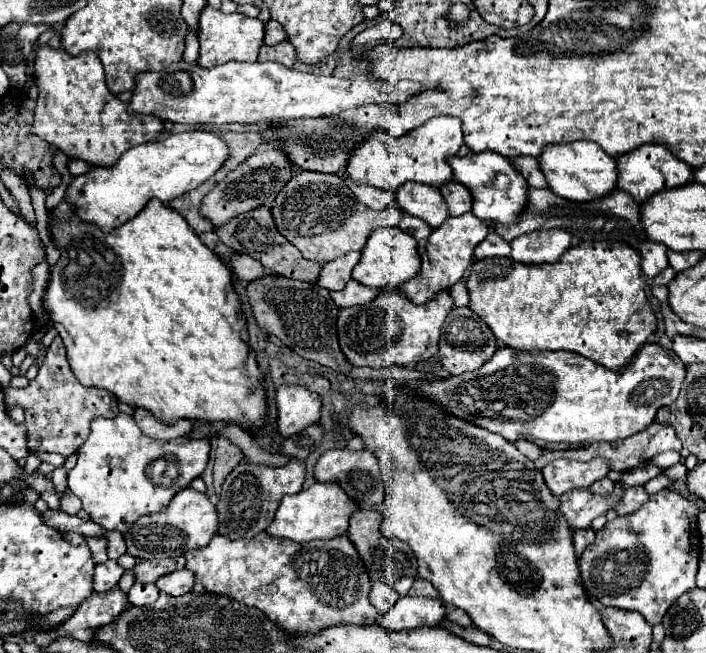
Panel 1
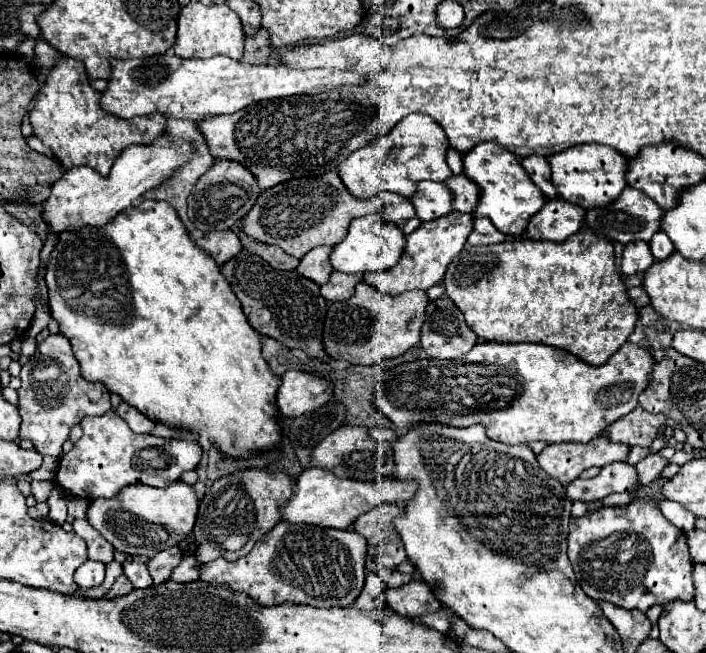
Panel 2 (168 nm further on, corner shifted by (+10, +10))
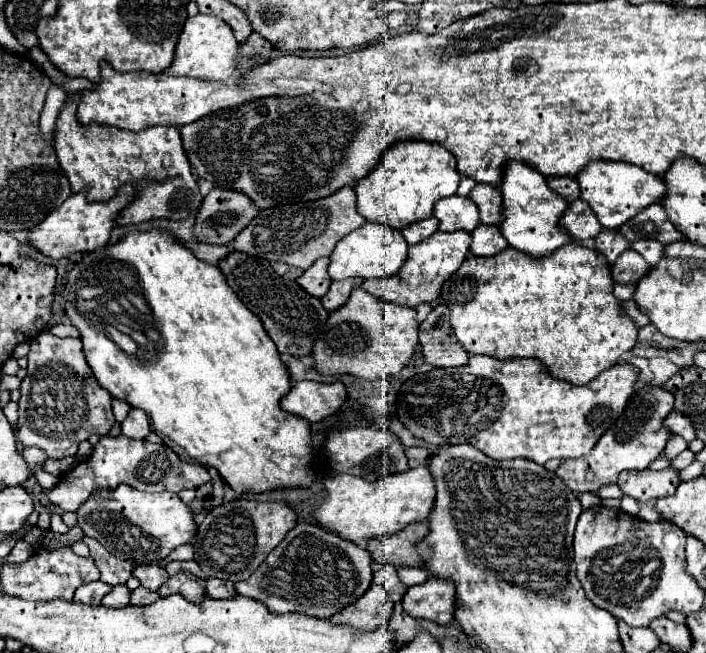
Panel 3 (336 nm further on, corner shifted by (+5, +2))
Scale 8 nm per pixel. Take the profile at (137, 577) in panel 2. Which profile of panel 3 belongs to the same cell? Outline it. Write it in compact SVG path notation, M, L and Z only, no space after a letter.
M140 565L140 567L136 567L134 571L132 571L132 575L140 581L140 585L142 587L146 587L146 589L150 589L150 591L158 591L162 585L164 585L164 581L168 581L168 573L162 569L162 567L158 567L158 565Z

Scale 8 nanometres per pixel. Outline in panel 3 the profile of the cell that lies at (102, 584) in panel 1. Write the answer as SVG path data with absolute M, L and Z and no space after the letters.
M92 581L92 583L86 583L86 585L78 587L74 599L82 601L82 603L88 603L88 605L100 605L102 597L104 597L110 589L112 589L112 585L104 585L102 581Z

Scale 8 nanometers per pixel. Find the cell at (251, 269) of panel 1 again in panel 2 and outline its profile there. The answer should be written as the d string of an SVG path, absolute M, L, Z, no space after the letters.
M231 229L207 233L201 239L197 239L195 245L201 247L205 253L209 253L217 261L217 265L223 265L241 251L241 241Z

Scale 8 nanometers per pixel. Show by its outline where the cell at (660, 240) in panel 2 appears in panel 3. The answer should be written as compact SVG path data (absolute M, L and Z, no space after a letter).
M650 239L650 241L638 241L632 245L634 251L638 251L648 263L650 267L654 267L658 261L662 261L666 257L666 245L660 243L658 239Z

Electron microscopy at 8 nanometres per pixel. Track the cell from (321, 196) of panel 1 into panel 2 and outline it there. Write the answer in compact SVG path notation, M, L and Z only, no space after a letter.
M329 171L321 177L293 179L263 191L253 209L241 221L241 227L249 239L277 245L285 253L301 259L319 245L337 245L347 235L347 227L355 217L381 211L383 201L379 197L371 197L369 201L355 199L345 189L339 173Z

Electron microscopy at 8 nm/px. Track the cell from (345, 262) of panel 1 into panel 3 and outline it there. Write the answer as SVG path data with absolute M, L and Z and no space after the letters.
M320 257L310 269L306 269L304 273L302 273L302 277L298 279L298 285L302 285L306 291L310 291L314 297L322 297L326 291L328 291L328 287L330 287L330 283L332 283L332 279L330 279L330 275L328 275L328 257Z

